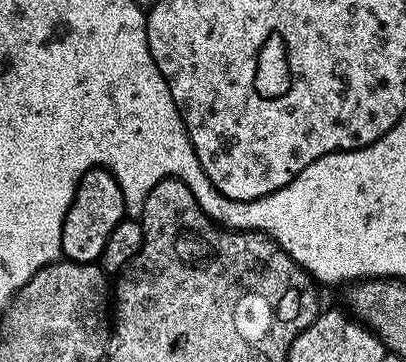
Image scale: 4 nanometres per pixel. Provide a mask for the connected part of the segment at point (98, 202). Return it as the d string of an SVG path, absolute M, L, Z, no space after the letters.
M106 170L86 172L81 186L75 189L75 197L65 214L61 234L62 255L68 260L76 260L82 264L98 261L99 255L105 250L105 242L109 234L113 234L113 226L117 226L124 219L123 192L115 183L114 176Z

